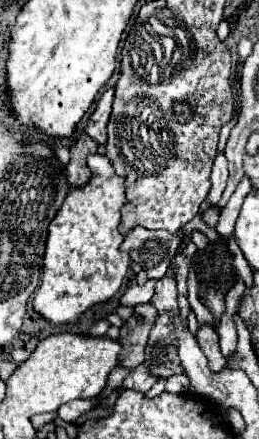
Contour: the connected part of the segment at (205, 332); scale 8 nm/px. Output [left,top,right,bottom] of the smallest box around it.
[197,327,227,373]

